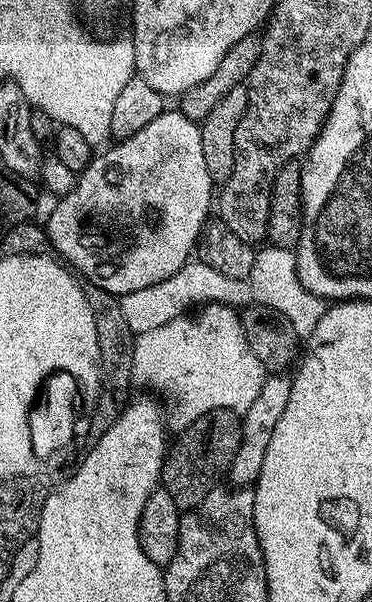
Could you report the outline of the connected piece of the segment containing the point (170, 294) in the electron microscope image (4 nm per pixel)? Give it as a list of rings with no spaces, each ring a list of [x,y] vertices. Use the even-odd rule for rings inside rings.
[[[270,244],[261,249],[256,251],[257,259],[253,271],[246,279],[223,276],[223,272],[215,272],[211,264],[190,260],[183,264],[183,268],[179,268],[175,276],[159,284],[151,284],[151,288],[139,288],[139,292],[120,295],[127,328],[131,328],[131,332],[136,336],[143,332],[151,332],[151,328],[163,328],[163,324],[190,313],[194,308],[210,304],[224,304],[234,308],[242,304],[256,304],[275,308],[279,316],[291,320],[298,339],[308,340],[311,332],[315,332],[315,324],[323,320],[323,312],[327,309],[326,299],[303,288],[294,251]]]

